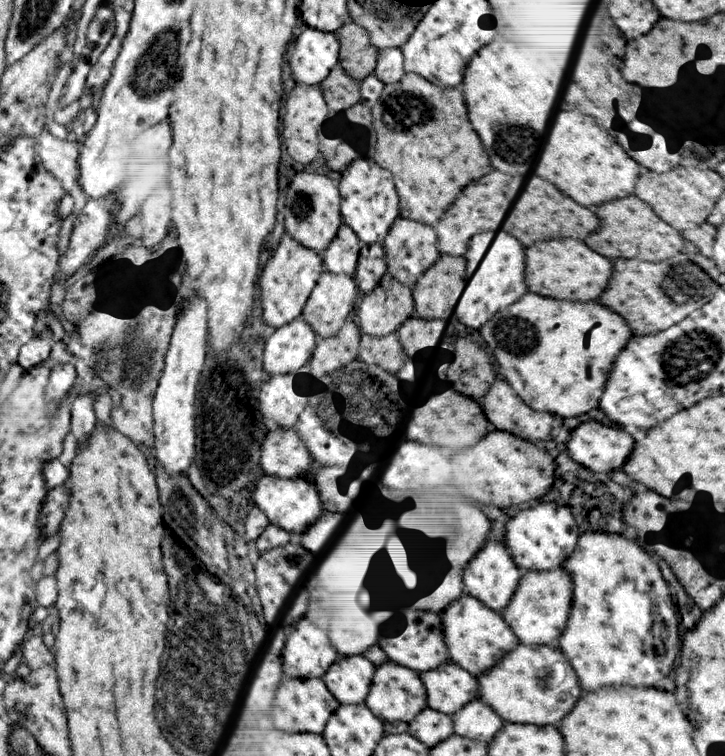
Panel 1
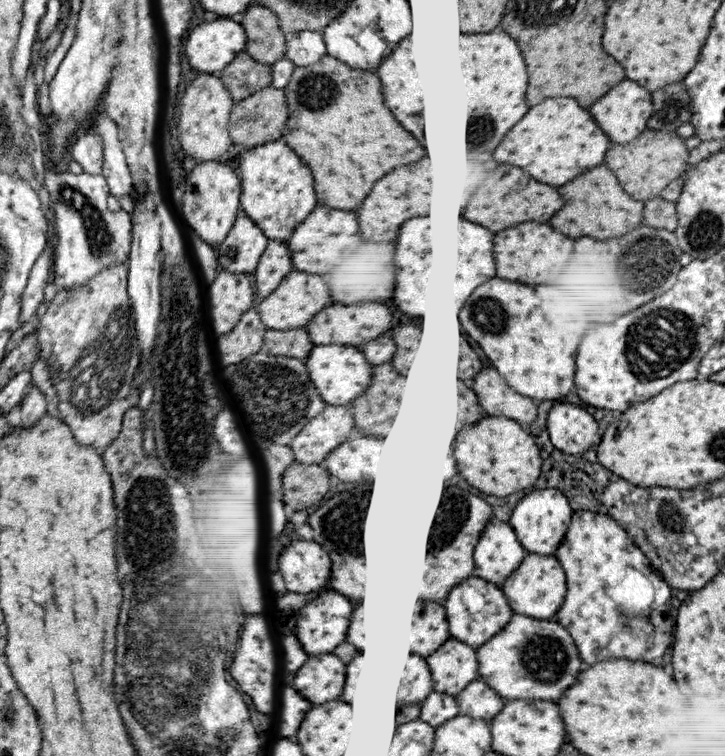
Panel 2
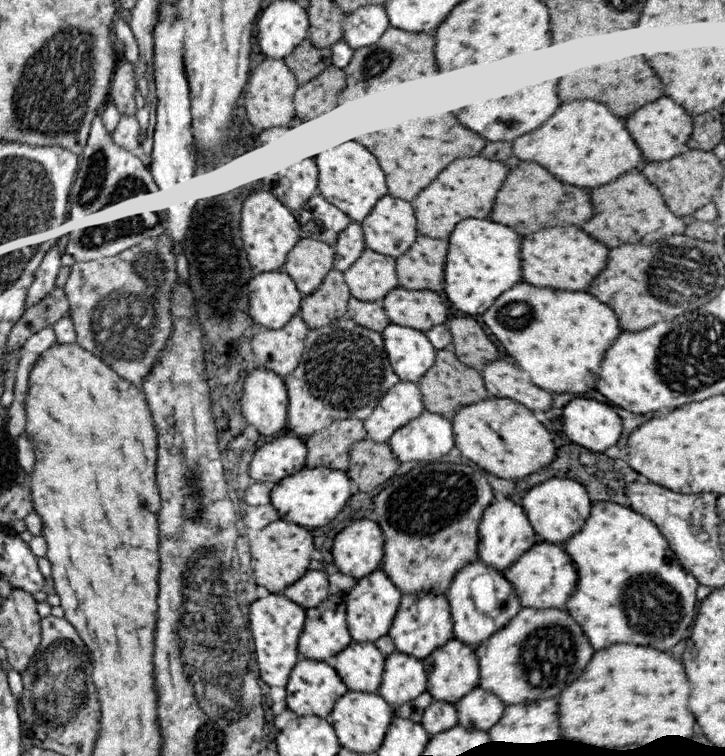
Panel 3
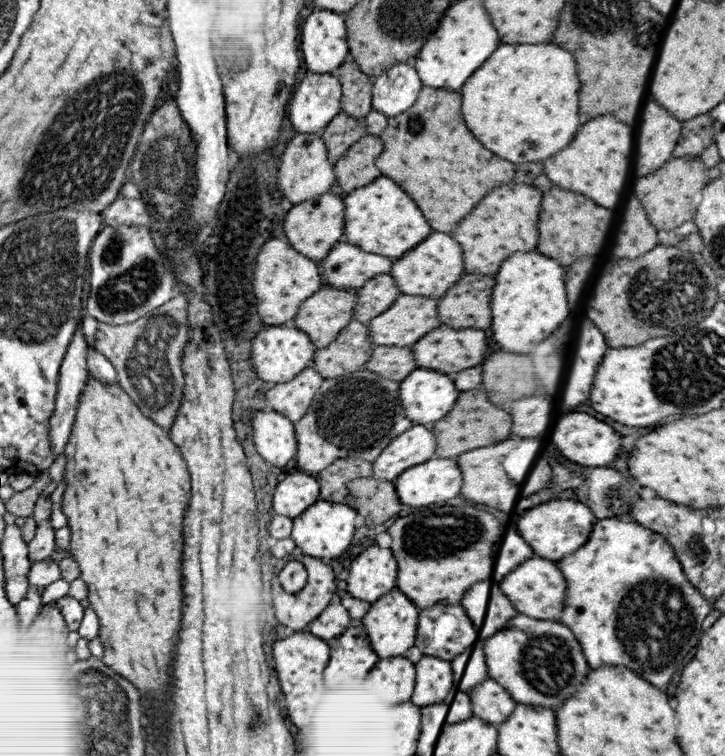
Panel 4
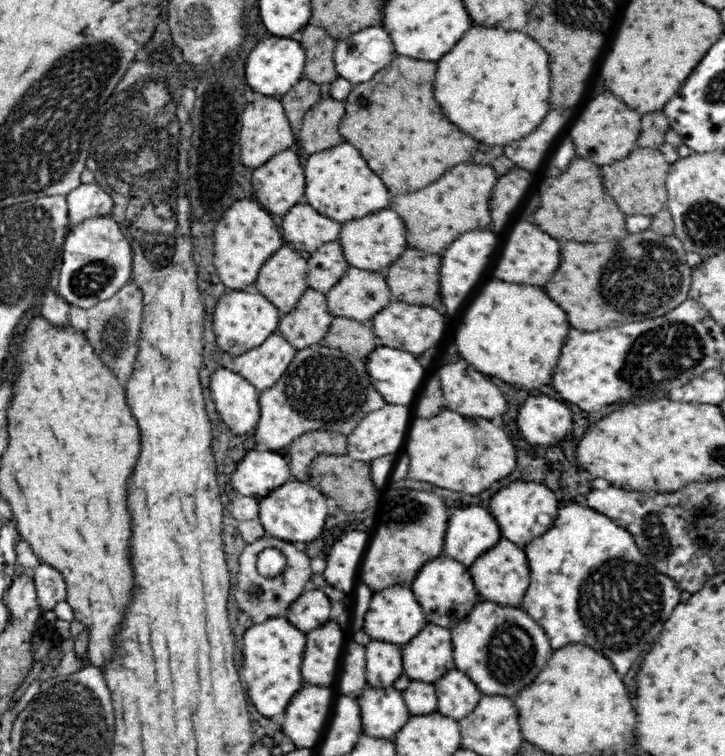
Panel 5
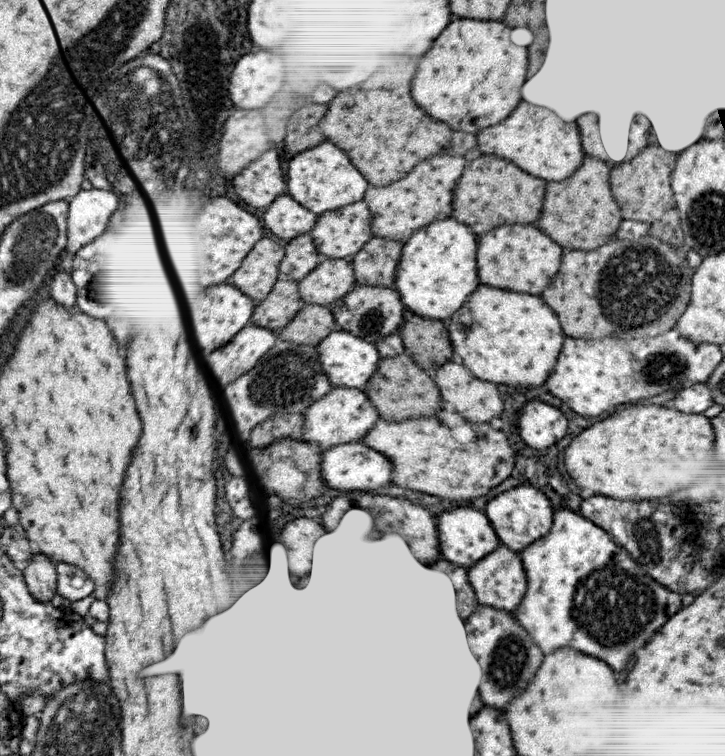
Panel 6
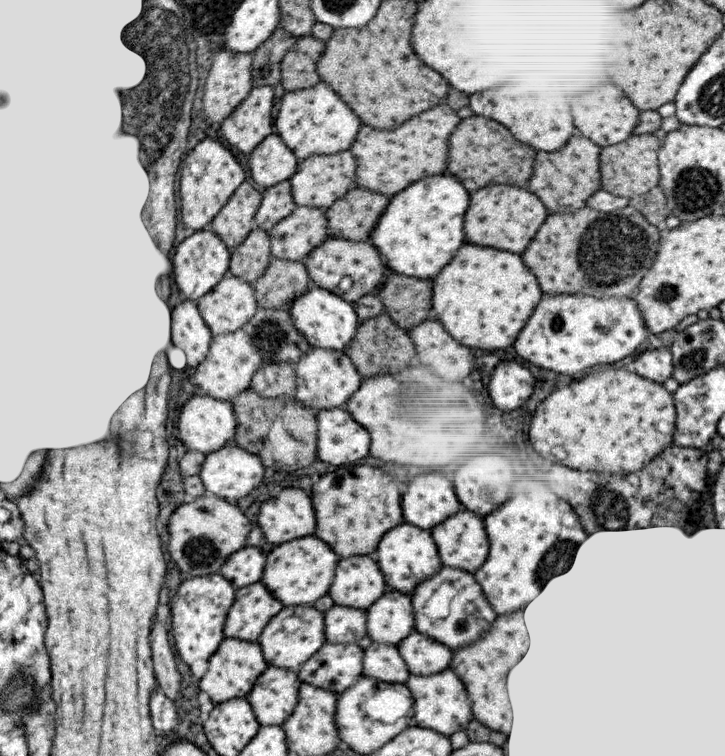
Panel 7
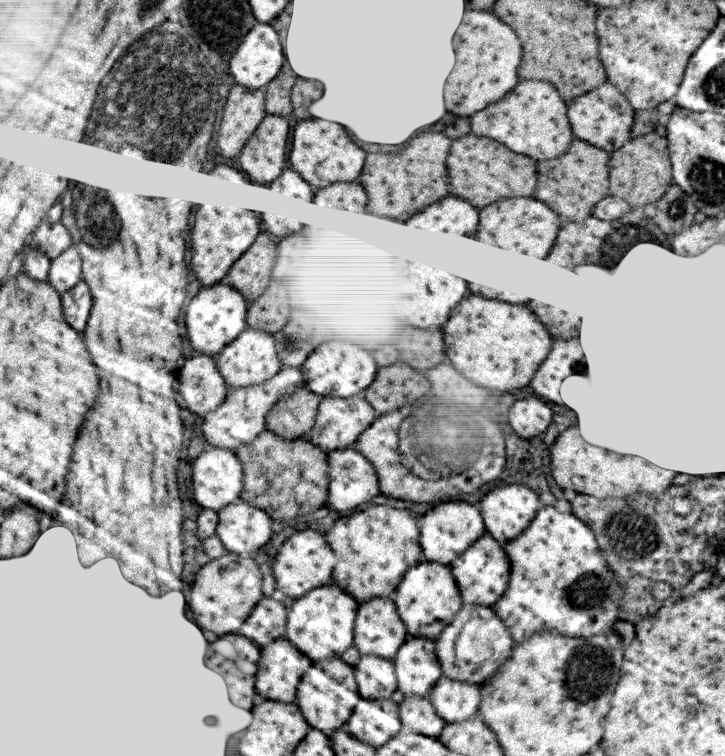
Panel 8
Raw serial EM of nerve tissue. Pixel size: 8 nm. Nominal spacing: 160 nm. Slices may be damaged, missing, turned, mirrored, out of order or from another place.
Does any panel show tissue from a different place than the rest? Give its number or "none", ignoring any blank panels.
none

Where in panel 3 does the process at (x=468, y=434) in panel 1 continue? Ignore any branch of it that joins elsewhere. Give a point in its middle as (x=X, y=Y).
(x=450, y=383)

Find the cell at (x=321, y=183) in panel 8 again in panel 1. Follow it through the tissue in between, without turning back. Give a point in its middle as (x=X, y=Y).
(x=369, y=202)

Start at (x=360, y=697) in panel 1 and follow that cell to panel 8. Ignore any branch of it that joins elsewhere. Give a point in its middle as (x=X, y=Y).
(x=327, y=694)

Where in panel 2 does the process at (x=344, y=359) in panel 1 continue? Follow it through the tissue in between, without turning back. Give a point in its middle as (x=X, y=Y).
(x=244, y=341)

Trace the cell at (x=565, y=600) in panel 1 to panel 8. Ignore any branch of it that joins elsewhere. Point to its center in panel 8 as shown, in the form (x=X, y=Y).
(x=483, y=573)

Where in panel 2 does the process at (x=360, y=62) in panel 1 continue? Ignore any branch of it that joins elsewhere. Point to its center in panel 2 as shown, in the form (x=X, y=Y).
(x=266, y=42)

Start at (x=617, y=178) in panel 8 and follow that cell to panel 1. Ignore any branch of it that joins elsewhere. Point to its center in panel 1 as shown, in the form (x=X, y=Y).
(x=680, y=199)

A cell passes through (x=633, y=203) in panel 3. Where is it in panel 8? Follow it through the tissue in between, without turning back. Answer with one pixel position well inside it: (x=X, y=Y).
(x=569, y=185)

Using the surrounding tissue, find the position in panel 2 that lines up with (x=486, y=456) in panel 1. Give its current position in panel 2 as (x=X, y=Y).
(x=495, y=449)

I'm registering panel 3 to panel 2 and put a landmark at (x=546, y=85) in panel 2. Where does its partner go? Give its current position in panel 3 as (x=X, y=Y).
(x=590, y=86)

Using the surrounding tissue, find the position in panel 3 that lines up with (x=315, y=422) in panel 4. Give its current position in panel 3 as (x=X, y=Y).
(x=298, y=373)

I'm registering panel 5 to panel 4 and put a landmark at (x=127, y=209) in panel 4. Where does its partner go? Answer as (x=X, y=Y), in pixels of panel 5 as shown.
(x=95, y=189)

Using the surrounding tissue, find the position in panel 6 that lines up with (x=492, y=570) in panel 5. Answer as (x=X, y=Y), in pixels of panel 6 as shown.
(x=498, y=582)

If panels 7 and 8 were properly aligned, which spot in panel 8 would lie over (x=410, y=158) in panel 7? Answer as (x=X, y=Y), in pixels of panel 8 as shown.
(x=424, y=186)

